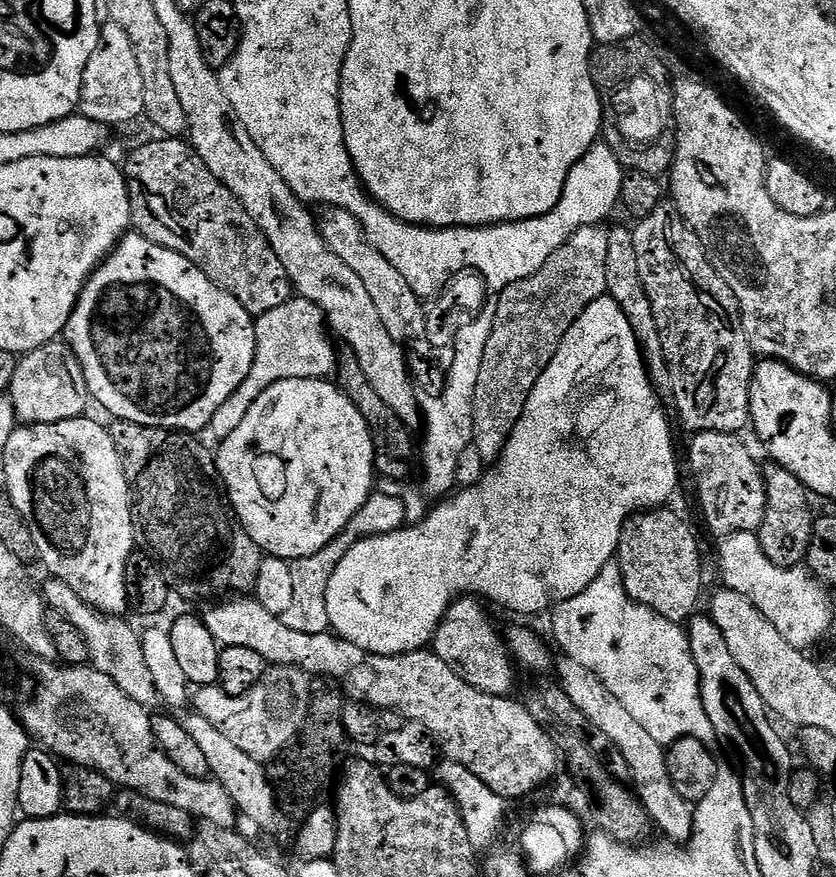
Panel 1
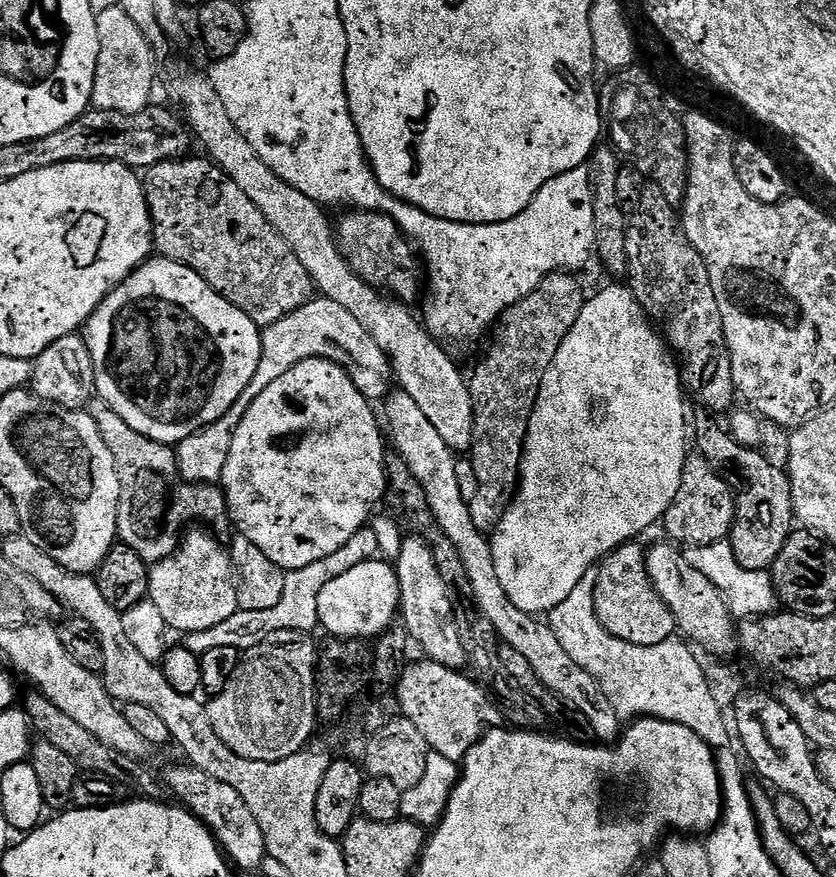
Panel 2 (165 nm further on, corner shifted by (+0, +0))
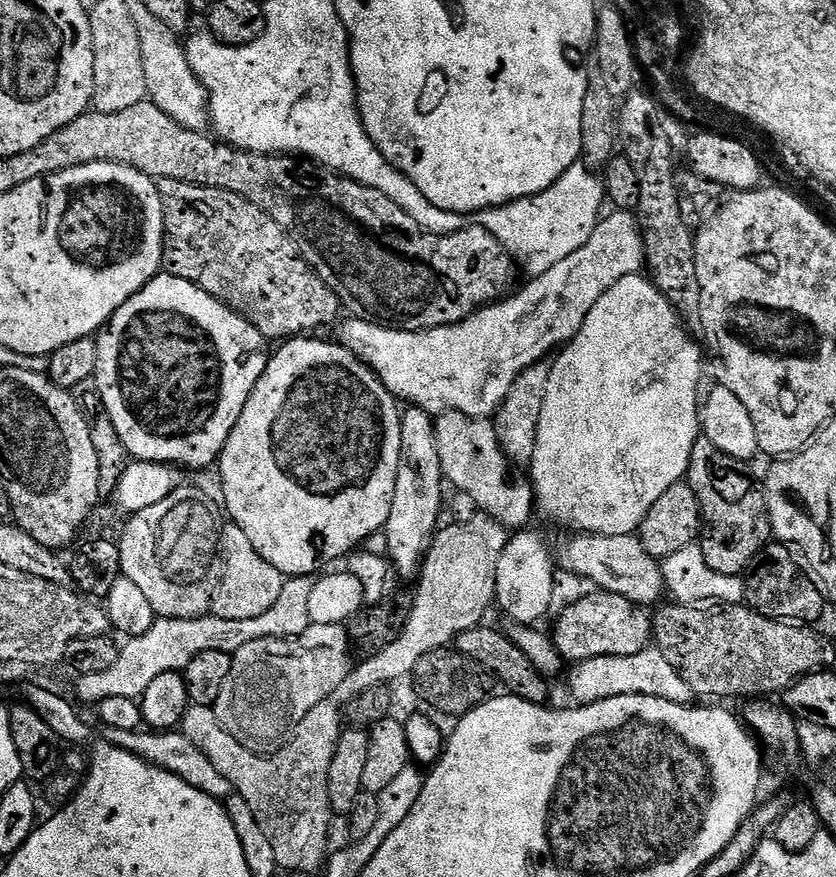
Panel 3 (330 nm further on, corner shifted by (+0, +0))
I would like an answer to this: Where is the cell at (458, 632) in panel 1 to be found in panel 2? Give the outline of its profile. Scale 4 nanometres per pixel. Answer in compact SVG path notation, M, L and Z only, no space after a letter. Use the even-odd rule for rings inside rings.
M409 535L402 546L401 556L394 561L400 579L400 612L413 641L420 643L425 657L447 668L464 670L469 667L468 655L458 636L454 603L432 557L433 545L419 535Z

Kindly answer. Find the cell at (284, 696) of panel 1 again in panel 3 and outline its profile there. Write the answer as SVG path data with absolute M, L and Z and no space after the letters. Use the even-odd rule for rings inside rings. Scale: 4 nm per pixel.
M312 624L301 636L269 640L251 640L236 651L230 666L230 675L222 685L215 704L216 717L222 722L222 730L227 730L230 738L235 738L246 750L261 754L271 754L293 735L294 729L318 702L327 700L342 686L354 667L354 659L348 653L350 641L344 624Z

